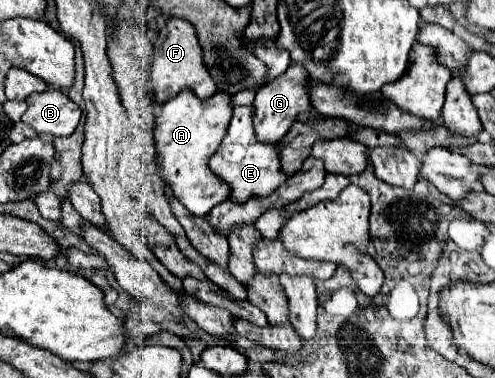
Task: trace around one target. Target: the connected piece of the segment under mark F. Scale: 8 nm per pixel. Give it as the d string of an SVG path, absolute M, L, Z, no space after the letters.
M168 19L158 35L160 37L154 43L154 57L152 57L154 101L166 103L174 95L178 95L182 89L194 91L196 97L200 99L210 99L212 93L216 93L216 85L202 63L202 49L200 49L192 23L184 19Z

